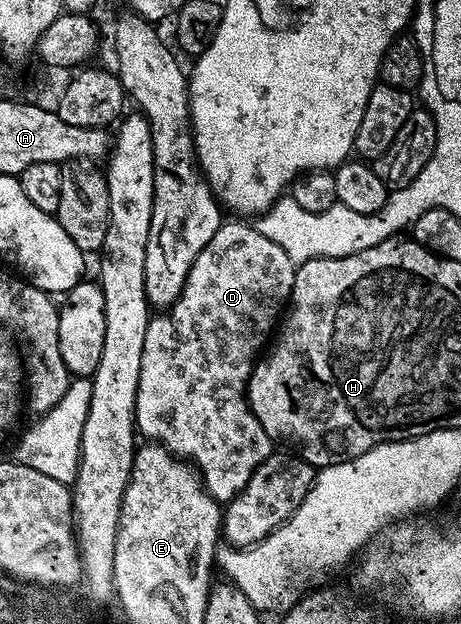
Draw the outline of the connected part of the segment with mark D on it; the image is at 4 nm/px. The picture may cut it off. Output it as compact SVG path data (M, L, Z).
M225 222L222 223L219 230L215 230L215 238L211 238L211 242L207 242L207 246L203 246L199 258L195 258L195 266L191 266L191 274L187 274L183 294L179 294L179 298L173 303L173 307L168 309L167 314L157 314L150 319L147 326L147 338L143 338L143 366L139 366L139 386L135 398L136 431L146 441L164 444L168 452L180 456L182 460L192 464L201 473L201 481L205 483L206 490L219 502L234 500L243 490L243 486L247 486L247 482L251 482L251 474L255 474L255 470L259 470L261 463L275 450L275 441L267 434L267 430L263 430L263 426L259 426L259 418L255 418L255 414L249 409L247 389L253 365L262 355L267 341L274 335L275 329L282 319L283 309L288 305L295 271L291 258L287 258L287 254L283 254L283 250L279 246L275 246L275 242L271 242L271 238L263 238L263 234L259 234L259 230L252 223L241 223L245 224Z

